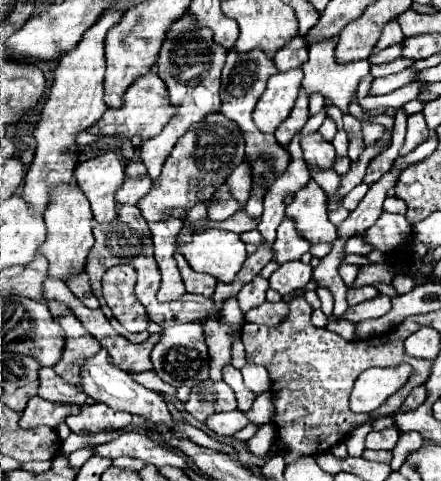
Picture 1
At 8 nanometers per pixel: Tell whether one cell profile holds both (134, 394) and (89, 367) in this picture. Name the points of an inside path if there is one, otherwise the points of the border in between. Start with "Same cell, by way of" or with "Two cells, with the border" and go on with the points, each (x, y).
Same cell, by way of (111, 386)

